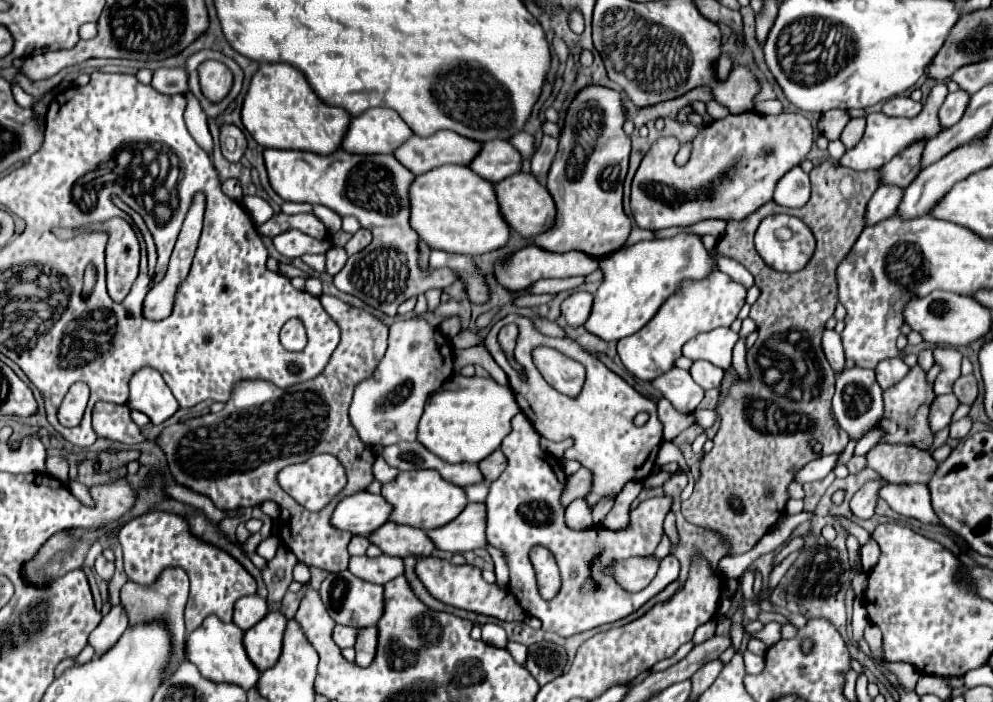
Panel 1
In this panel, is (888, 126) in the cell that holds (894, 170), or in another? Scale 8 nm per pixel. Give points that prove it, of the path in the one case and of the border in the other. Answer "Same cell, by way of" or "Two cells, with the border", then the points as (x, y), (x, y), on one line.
Two cells, with the border (880, 170), (883, 165), (891, 161), (895, 155), (903, 152), (903, 149), (906, 149), (909, 145), (915, 144), (917, 141), (927, 140)

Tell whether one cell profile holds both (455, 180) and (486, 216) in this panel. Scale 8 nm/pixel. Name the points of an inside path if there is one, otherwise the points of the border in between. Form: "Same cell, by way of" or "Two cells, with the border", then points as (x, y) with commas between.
Same cell, by way of (464, 203)

